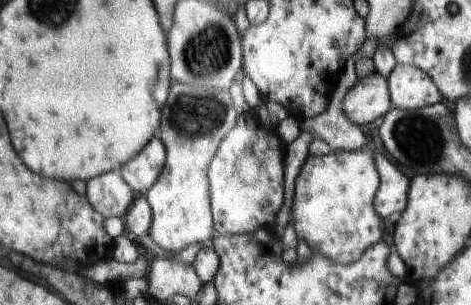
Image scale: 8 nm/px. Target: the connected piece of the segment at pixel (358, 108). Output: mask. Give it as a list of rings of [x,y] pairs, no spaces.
[[[374,72],[358,79],[347,91],[343,99],[343,113],[351,119],[351,123],[369,125],[392,109],[387,78]]]

